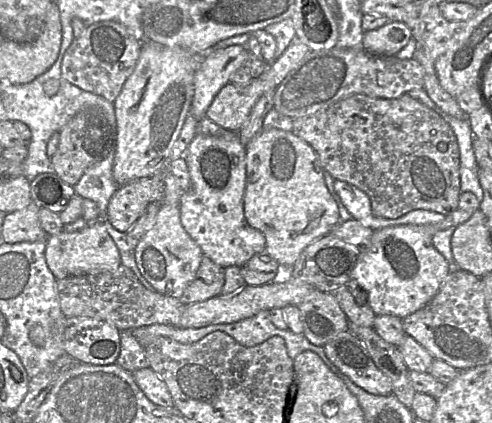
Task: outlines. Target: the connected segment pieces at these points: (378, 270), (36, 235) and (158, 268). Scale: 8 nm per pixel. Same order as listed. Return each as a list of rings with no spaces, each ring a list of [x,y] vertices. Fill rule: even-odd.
[[[457,209],[446,215],[441,222],[425,225],[401,225],[373,230],[370,248],[362,252],[353,268],[348,288],[362,303],[367,304],[375,315],[392,315],[401,319],[423,308],[438,292],[449,274],[449,264],[433,246],[432,238],[439,230],[466,222],[474,211]]]
[[[32,201],[26,208],[6,214],[3,220],[2,241],[9,244],[47,241],[49,235],[41,227],[39,210],[40,207]]]
[[[171,172],[165,177],[164,184],[165,195],[155,225],[140,240],[134,252],[139,271],[155,292],[179,299],[196,277],[203,253],[181,223],[180,202],[184,191]]]

